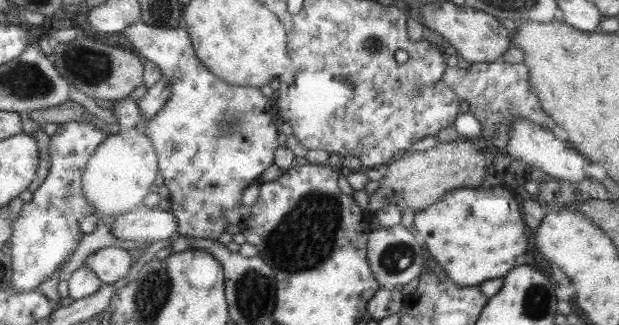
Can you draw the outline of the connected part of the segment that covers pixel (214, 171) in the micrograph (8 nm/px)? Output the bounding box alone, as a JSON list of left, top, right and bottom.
[125,21,277,240]

